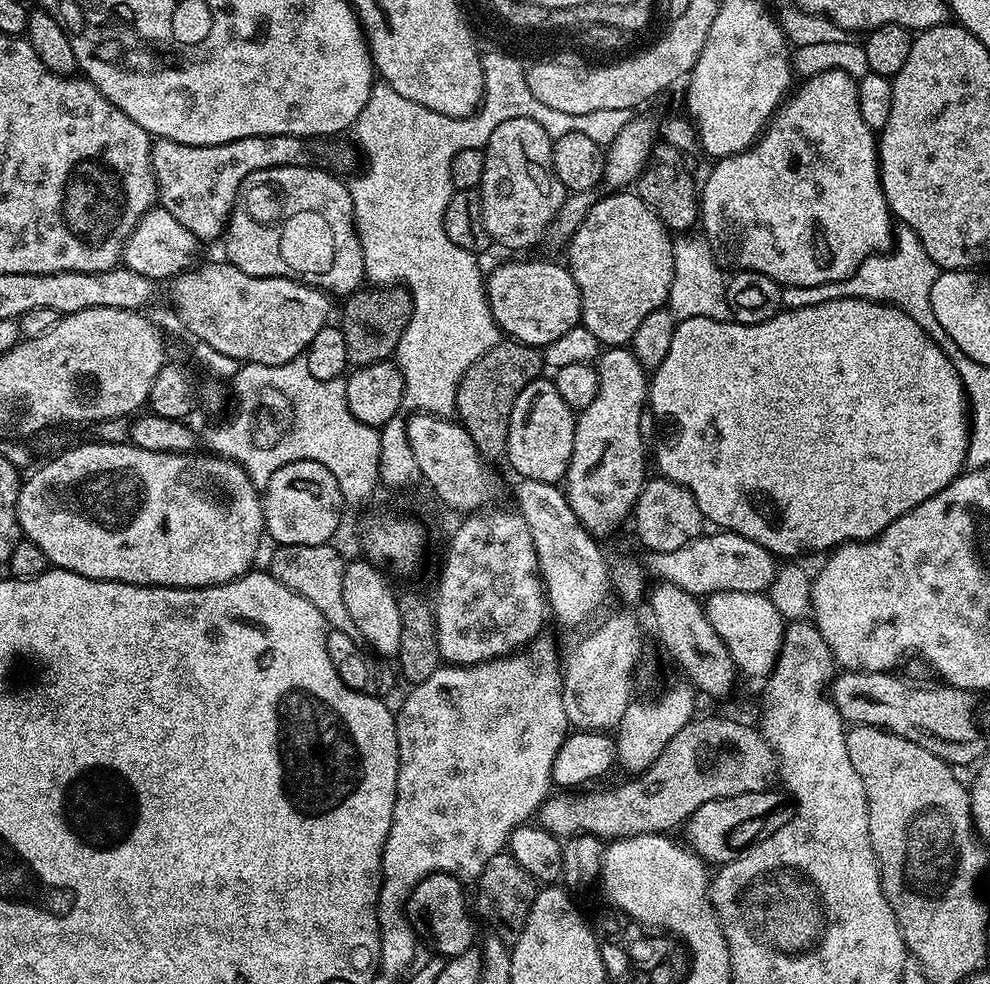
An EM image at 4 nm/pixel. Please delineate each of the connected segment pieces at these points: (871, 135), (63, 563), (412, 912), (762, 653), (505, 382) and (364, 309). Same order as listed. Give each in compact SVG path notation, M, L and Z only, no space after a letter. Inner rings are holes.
M828 68L825 72L820 72L817 76L812 76L804 85L797 87L795 91L791 93L785 99L777 110L775 116L768 122L768 127L764 129L761 137L756 143L750 145L745 152L739 152L733 156L722 156L715 161L716 164L708 172L708 177L705 178L704 184L702 180L702 191L699 193L700 198L700 220L704 228L702 227L702 234L708 239L708 244L712 248L712 253L716 255L716 263L723 266L728 270L739 270L742 272L757 272L758 274L766 274L766 278L770 278L774 283L781 286L818 286L819 284L832 284L836 280L845 280L848 276L851 276L867 256L874 256L881 252L889 251L894 244L894 217L892 211L888 209L888 203L884 197L884 191L880 185L880 153L878 151L878 136L877 133L872 131L870 126L866 126L866 122L862 122L862 114L858 110L858 86L856 85L857 77L851 76L848 72L843 72L840 68Z
M131 442L124 444L80 444L77 448L68 448L61 456L53 458L49 464L37 467L32 477L20 485L18 494L18 522L21 533L42 554L46 554L49 565L53 568L65 568L74 574L82 574L95 580L113 580L127 584L151 584L154 588L209 588L215 584L225 584L243 576L253 567L256 551L260 548L260 539L265 539L264 506L261 489L250 482L246 470L241 464L226 460L219 454L200 456L196 452L159 452L142 450Z
M435 872L422 878L408 896L408 921L412 929L440 958L451 958L473 947L472 920L464 909L464 888L465 885L449 872Z
M716 592L703 601L704 613L718 630L718 638L730 650L730 658L736 663L737 669L748 676L767 678L772 674L772 667L780 653L784 641L786 617L777 610L774 602L762 592Z
M511 338L501 339L494 345L466 374L462 374L462 382L458 382L458 398L455 415L459 423L474 438L474 446L480 451L480 457L489 462L503 457L508 451L508 431L510 430L510 414L514 410L514 402L518 402L518 394L531 380L541 379L546 365L541 349L531 348L528 344L520 344Z
M364 286L343 301L342 327L349 365L365 368L383 360L391 361L412 317L412 294L403 286Z

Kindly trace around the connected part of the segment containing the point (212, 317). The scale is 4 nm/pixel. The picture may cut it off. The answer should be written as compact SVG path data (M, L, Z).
M227 262L204 264L188 269L171 281L172 300L176 312L193 341L212 346L221 354L246 364L282 366L291 360L299 360L308 351L310 342L318 330L329 327L333 297L322 288L312 288L299 280L281 276L255 276L238 270Z

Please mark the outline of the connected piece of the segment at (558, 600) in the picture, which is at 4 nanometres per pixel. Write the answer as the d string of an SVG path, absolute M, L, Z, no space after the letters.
M523 478L517 479L515 507L526 518L526 526L530 526L530 538L534 538L536 560L540 563L540 578L546 593L546 604L556 615L556 620L568 632L576 632L583 624L592 624L600 616L604 603L608 600L608 592L613 591L609 561L604 561L604 552L599 548L597 537L591 536L574 514L563 487L550 482L534 482Z

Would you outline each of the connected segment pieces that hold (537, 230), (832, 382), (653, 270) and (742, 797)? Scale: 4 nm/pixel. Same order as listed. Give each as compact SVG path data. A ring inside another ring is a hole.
M510 118L510 122L502 122L502 126L497 126L494 129L494 134L490 134L488 143L484 145L486 167L482 170L482 182L478 189L480 201L482 202L482 222L486 222L486 230L492 235L492 239L497 245L501 244L504 248L532 248L551 229L552 221L559 214L560 207L563 206L566 195L566 190L562 186L558 174L552 172L552 142L553 137L548 136L544 127L538 122L534 122L530 118Z
M842 298L818 306L790 308L777 312L774 318L761 324L737 324L733 319L714 318L681 320L674 330L670 351L651 373L648 404L658 429L654 436L654 468L660 471L657 473L690 490L709 525L750 538L750 542L758 542L758 546L777 558L800 558L796 556L803 552L824 554L851 540L872 540L882 534L890 522L950 486L950 482L965 471L968 458L970 409L958 370L954 370L948 355L924 333L914 318L910 318L910 314L878 300Z
M616 190L612 196L593 199L592 208L567 241L566 267L572 273L580 295L580 319L582 326L594 334L604 346L624 346L631 341L634 330L642 326L646 314L665 307L670 294L670 282L674 278L673 237L670 229L658 218L658 214L632 190Z
M772 791L738 794L734 798L722 798L698 806L698 810L694 810L692 817L686 821L688 847L709 865L729 864L756 841L765 840L770 834L774 834L774 830L786 826L786 822L790 822L790 818L796 813L796 806L787 792Z

